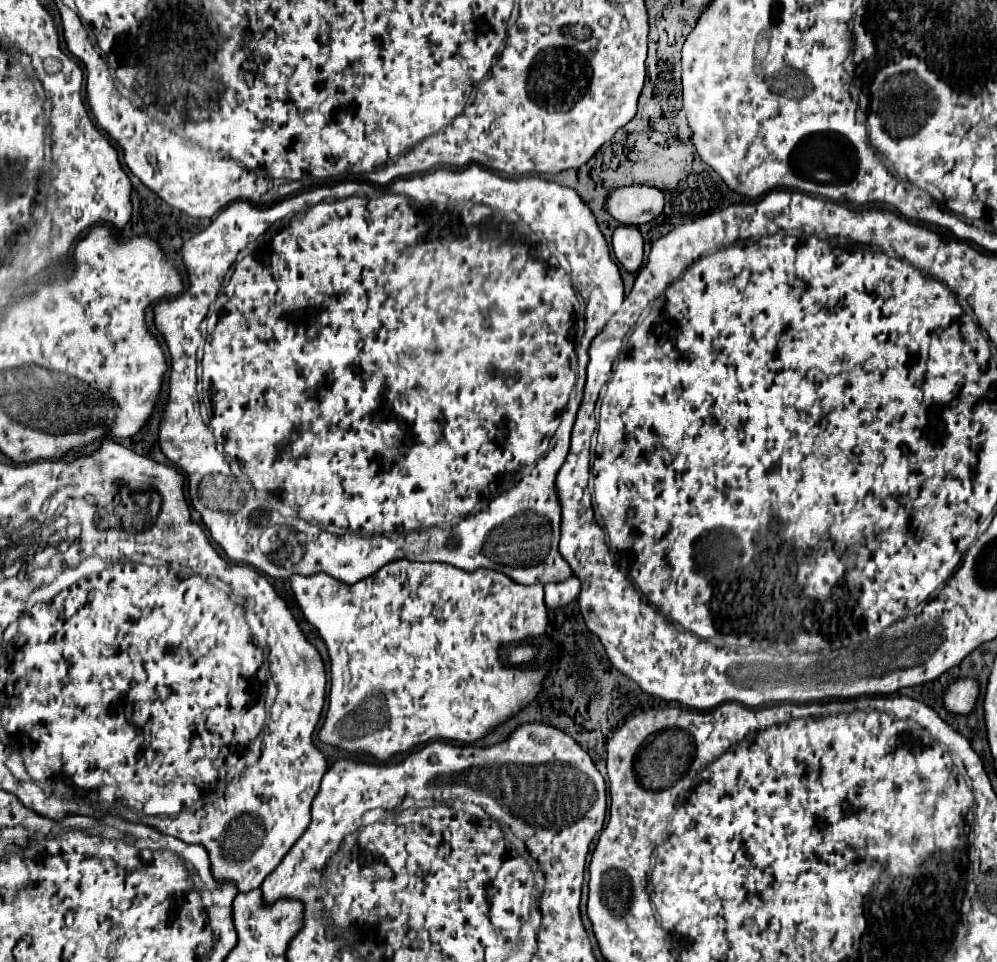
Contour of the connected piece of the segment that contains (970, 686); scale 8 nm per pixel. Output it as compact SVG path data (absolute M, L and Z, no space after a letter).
M963 678L963 680L957 680L955 684L949 686L949 690L943 696L943 702L951 712L969 714L969 712L973 712L977 696L979 696L977 680Z

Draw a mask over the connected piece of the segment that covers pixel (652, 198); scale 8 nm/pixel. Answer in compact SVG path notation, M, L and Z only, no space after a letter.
M641 184L615 188L605 198L605 208L621 224L645 224L663 212L663 192Z

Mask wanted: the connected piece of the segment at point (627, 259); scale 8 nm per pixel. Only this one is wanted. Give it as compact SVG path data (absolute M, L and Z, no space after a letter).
M617 226L613 232L613 252L627 272L635 272L643 262L643 238L633 226Z

